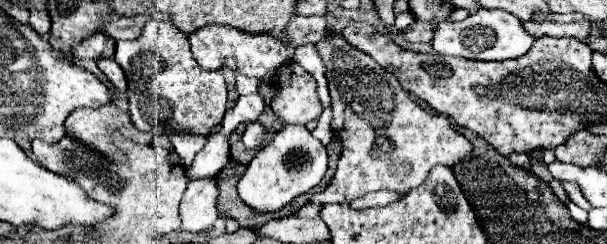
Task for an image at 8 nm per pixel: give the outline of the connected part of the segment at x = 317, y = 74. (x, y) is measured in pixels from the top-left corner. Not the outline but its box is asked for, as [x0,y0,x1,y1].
[294,44,330,108]

